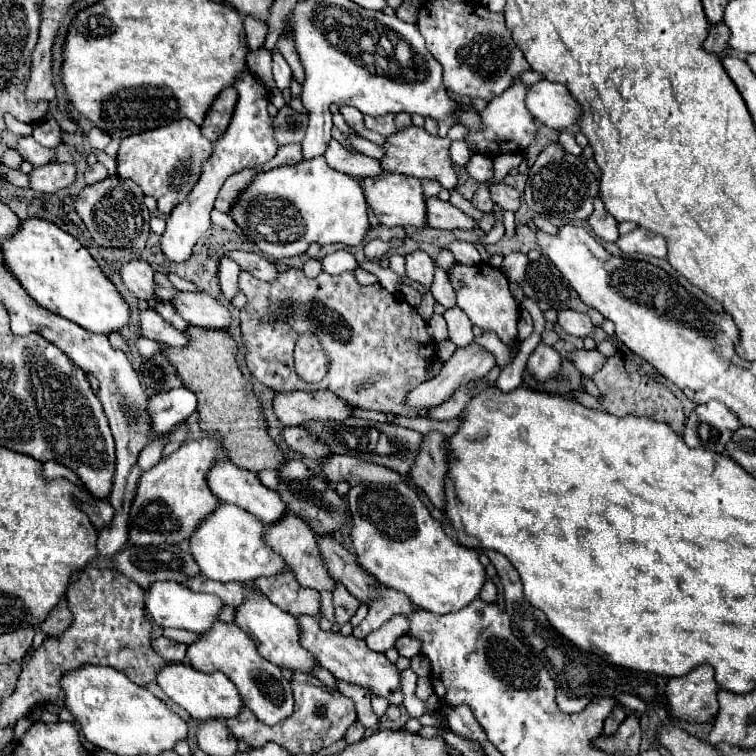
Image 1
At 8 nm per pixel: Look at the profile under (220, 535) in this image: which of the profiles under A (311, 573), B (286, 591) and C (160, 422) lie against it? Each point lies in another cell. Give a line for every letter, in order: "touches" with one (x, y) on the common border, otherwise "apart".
A: touches (274, 549)
B: touches (271, 575)
C: apart

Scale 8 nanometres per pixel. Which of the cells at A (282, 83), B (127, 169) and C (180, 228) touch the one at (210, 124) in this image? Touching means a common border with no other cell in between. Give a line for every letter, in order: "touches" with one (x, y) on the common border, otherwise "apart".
A: apart
B: touches (205, 136)
C: touches (232, 114)

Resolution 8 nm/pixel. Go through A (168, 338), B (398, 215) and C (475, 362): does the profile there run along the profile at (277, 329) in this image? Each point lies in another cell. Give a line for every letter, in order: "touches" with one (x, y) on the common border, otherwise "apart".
A: apart
B: apart
C: touches (412, 406)

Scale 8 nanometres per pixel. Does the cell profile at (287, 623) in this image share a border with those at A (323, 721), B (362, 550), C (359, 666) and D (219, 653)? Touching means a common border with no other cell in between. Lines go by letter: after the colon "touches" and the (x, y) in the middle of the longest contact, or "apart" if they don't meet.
A: touches (303, 673)
B: apart
C: touches (303, 645)
D: touches (256, 645)

